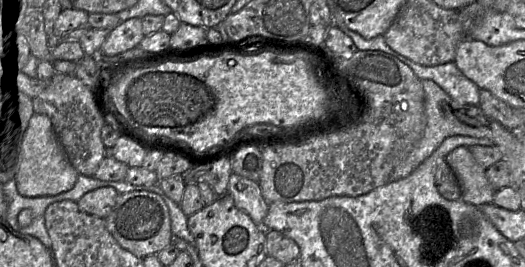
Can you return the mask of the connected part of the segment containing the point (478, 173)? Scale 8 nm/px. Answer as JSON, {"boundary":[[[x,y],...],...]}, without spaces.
{"boundary":[[[468,147],[455,148],[445,159],[459,183],[461,200],[474,206],[493,202],[497,190],[490,185],[486,170],[475,161]]]}

